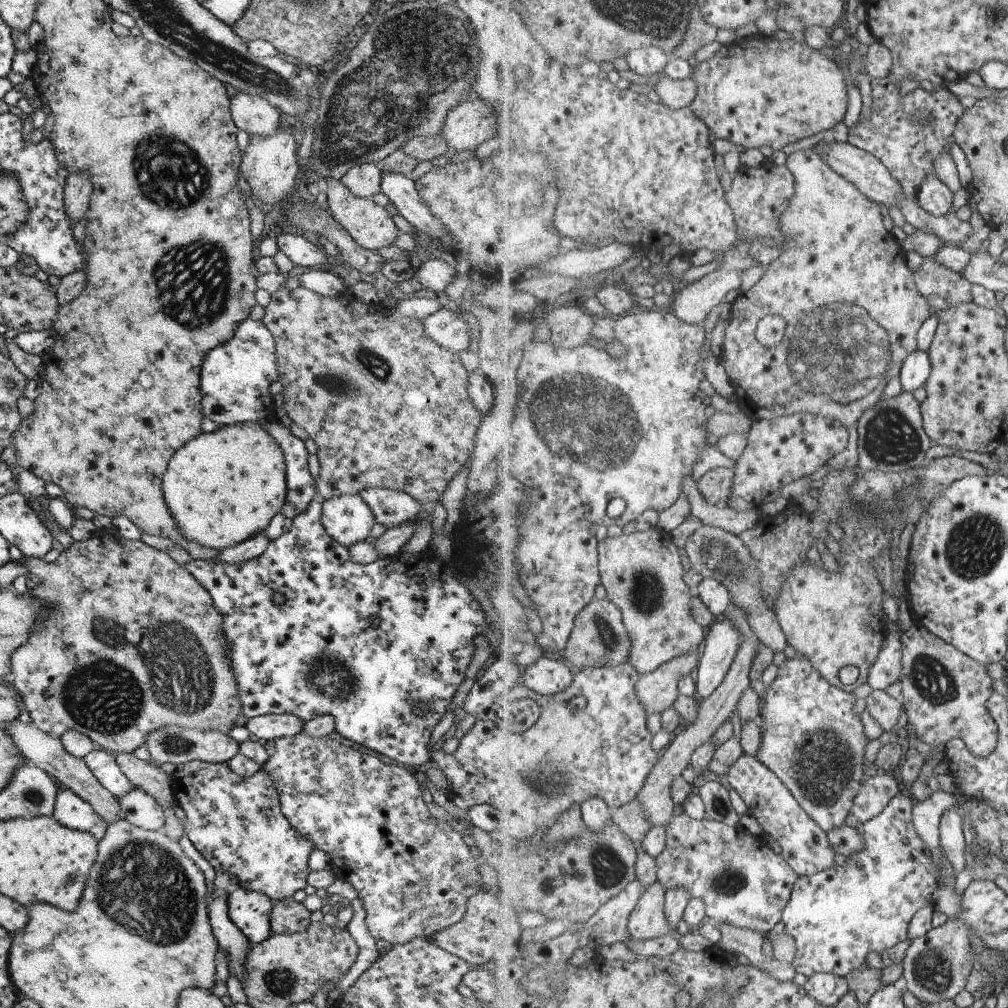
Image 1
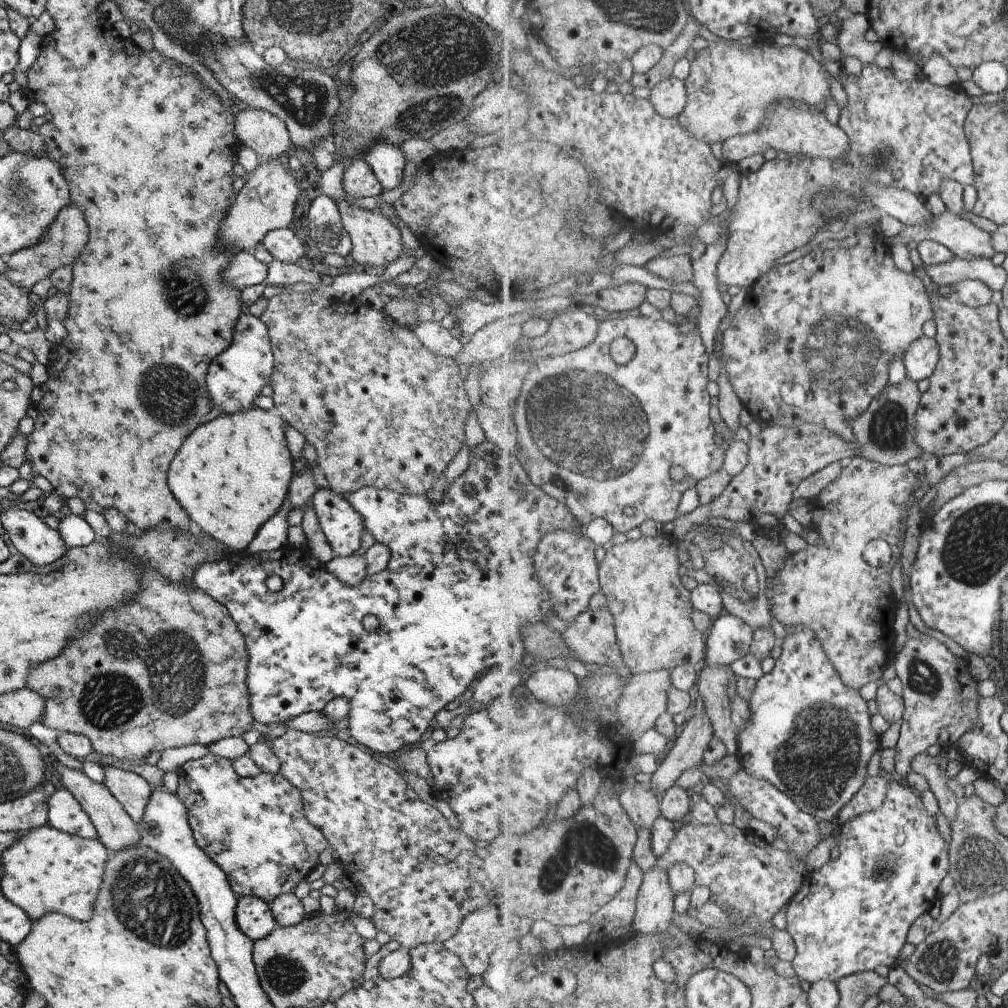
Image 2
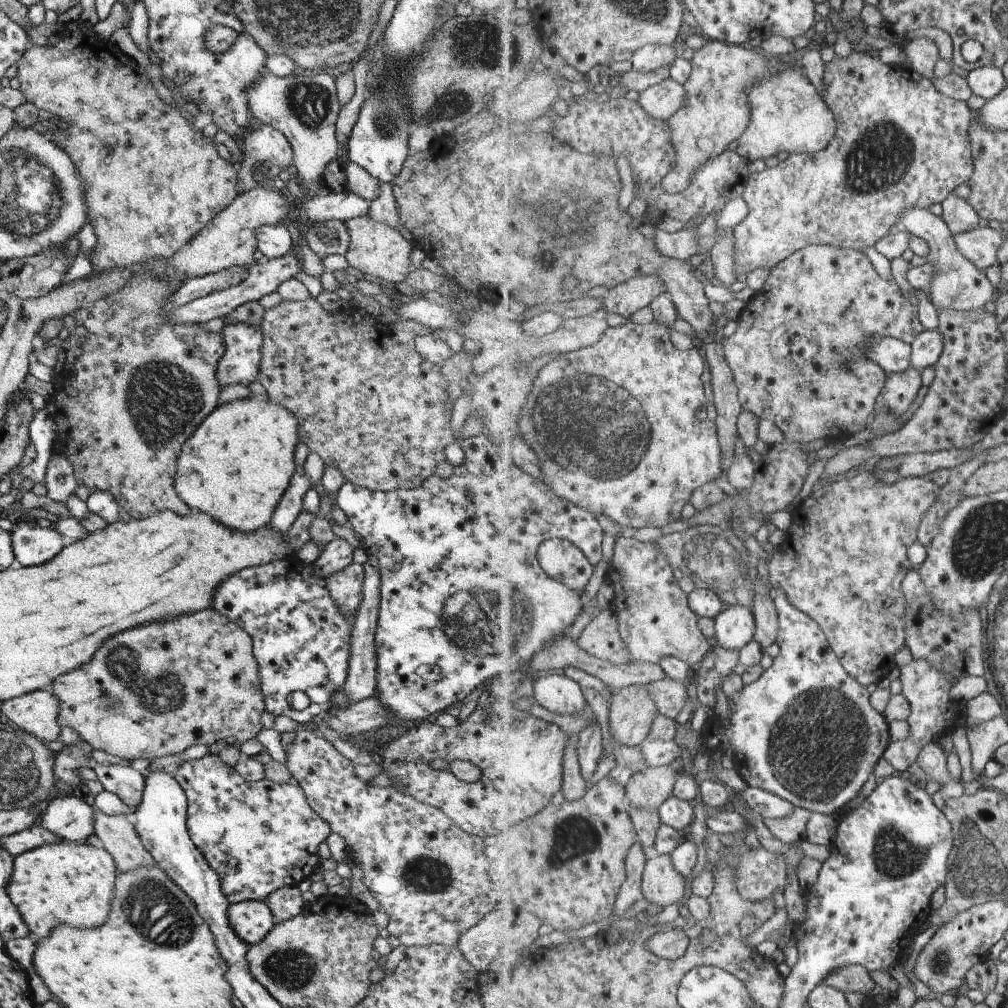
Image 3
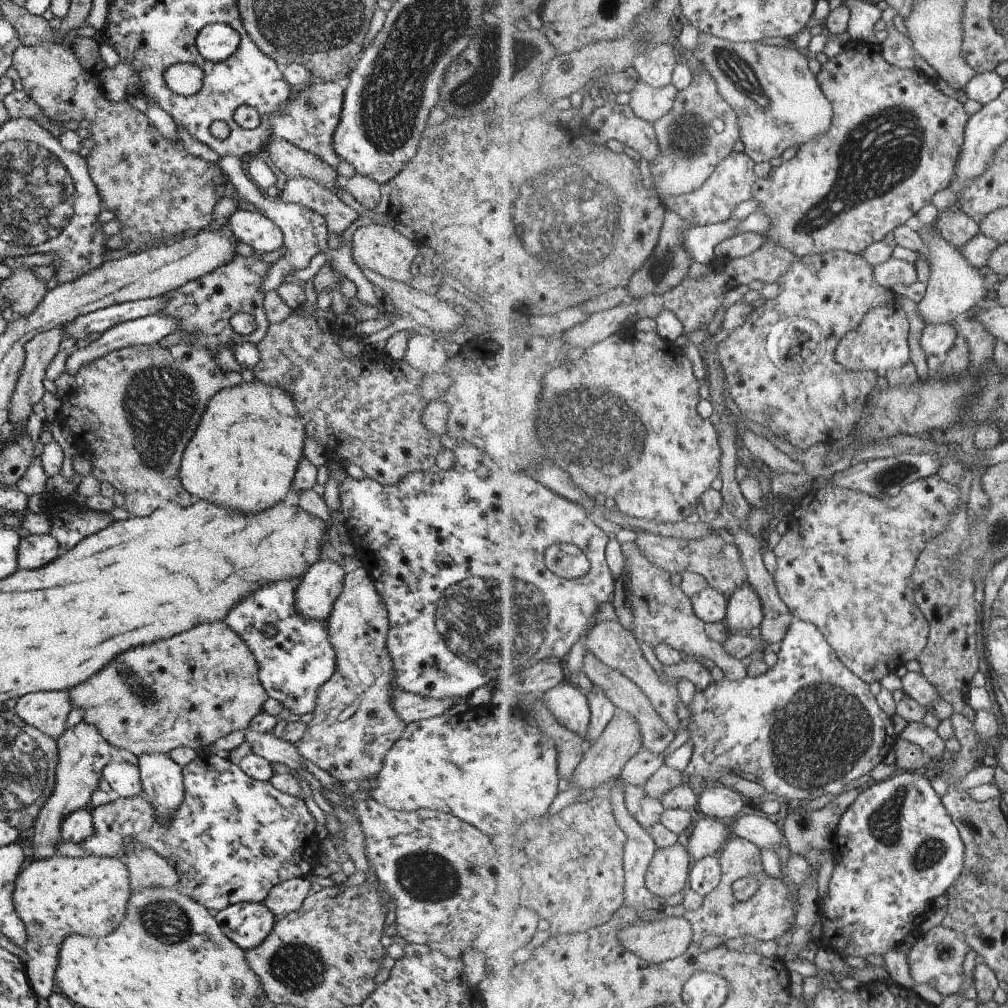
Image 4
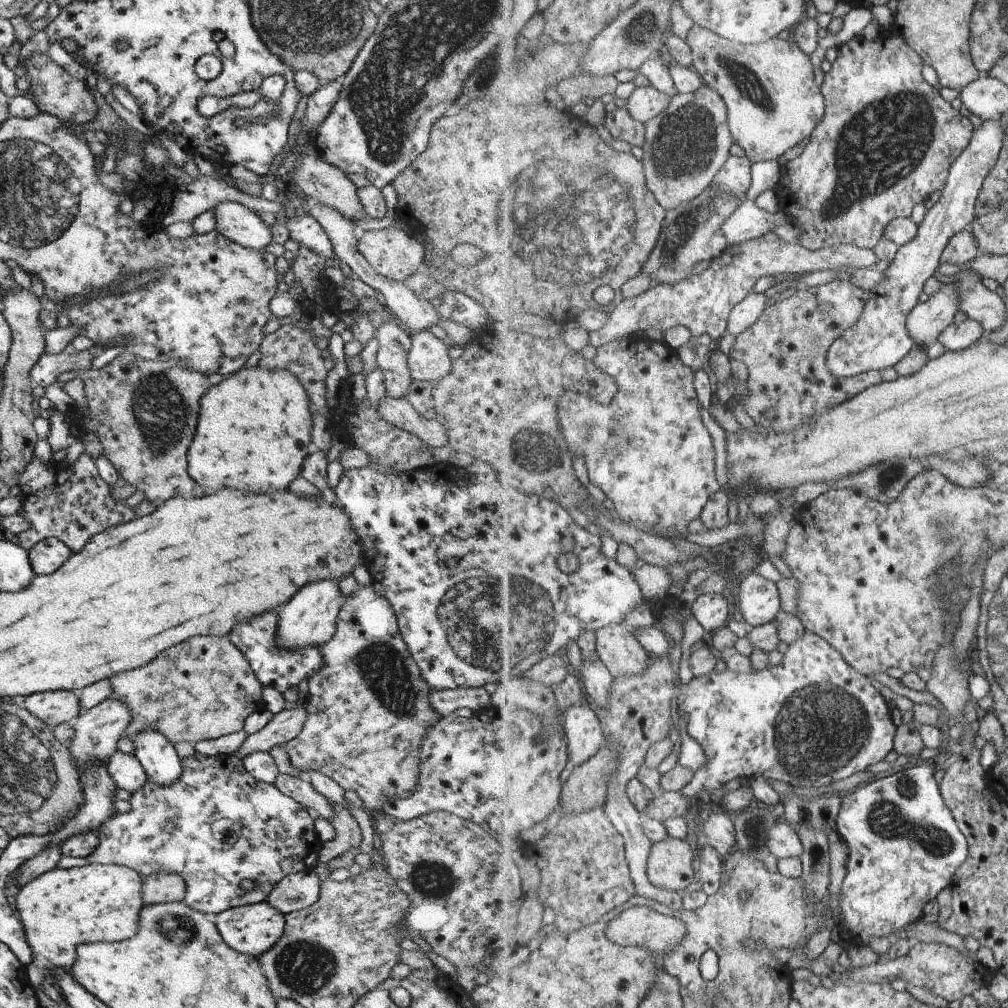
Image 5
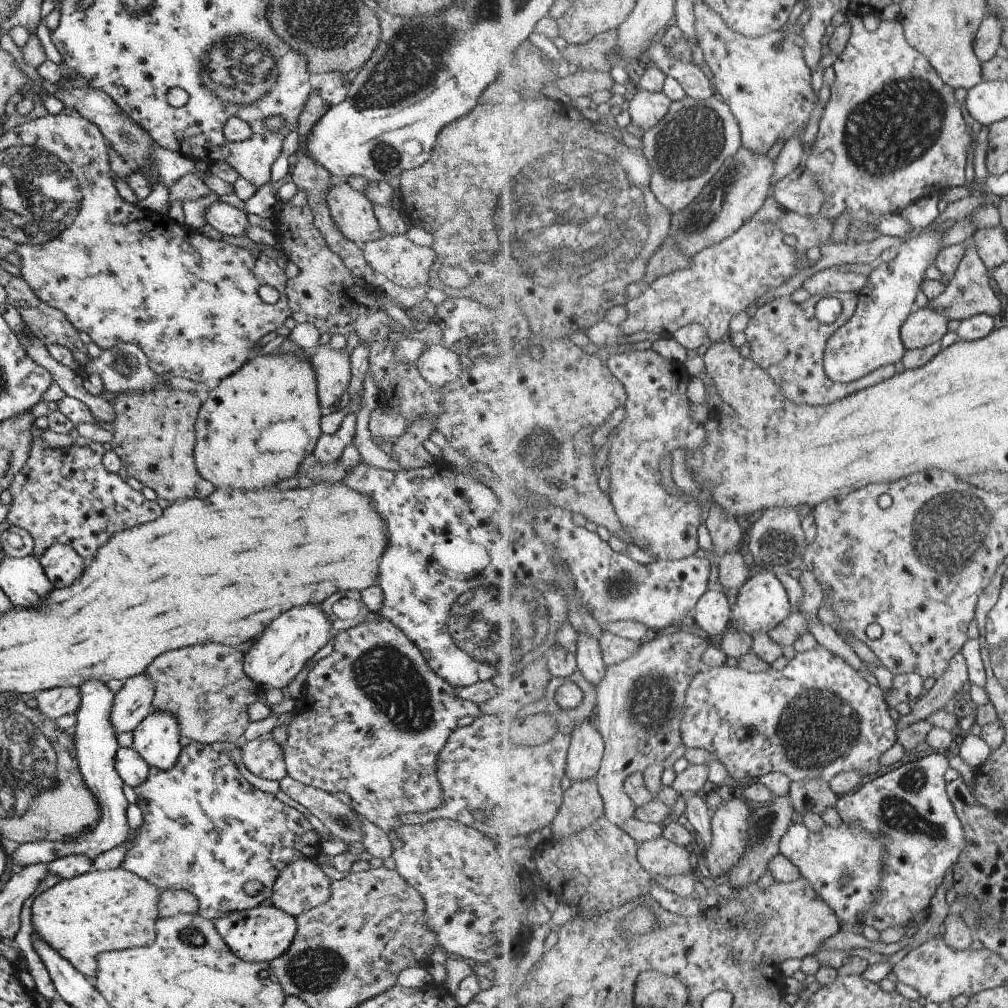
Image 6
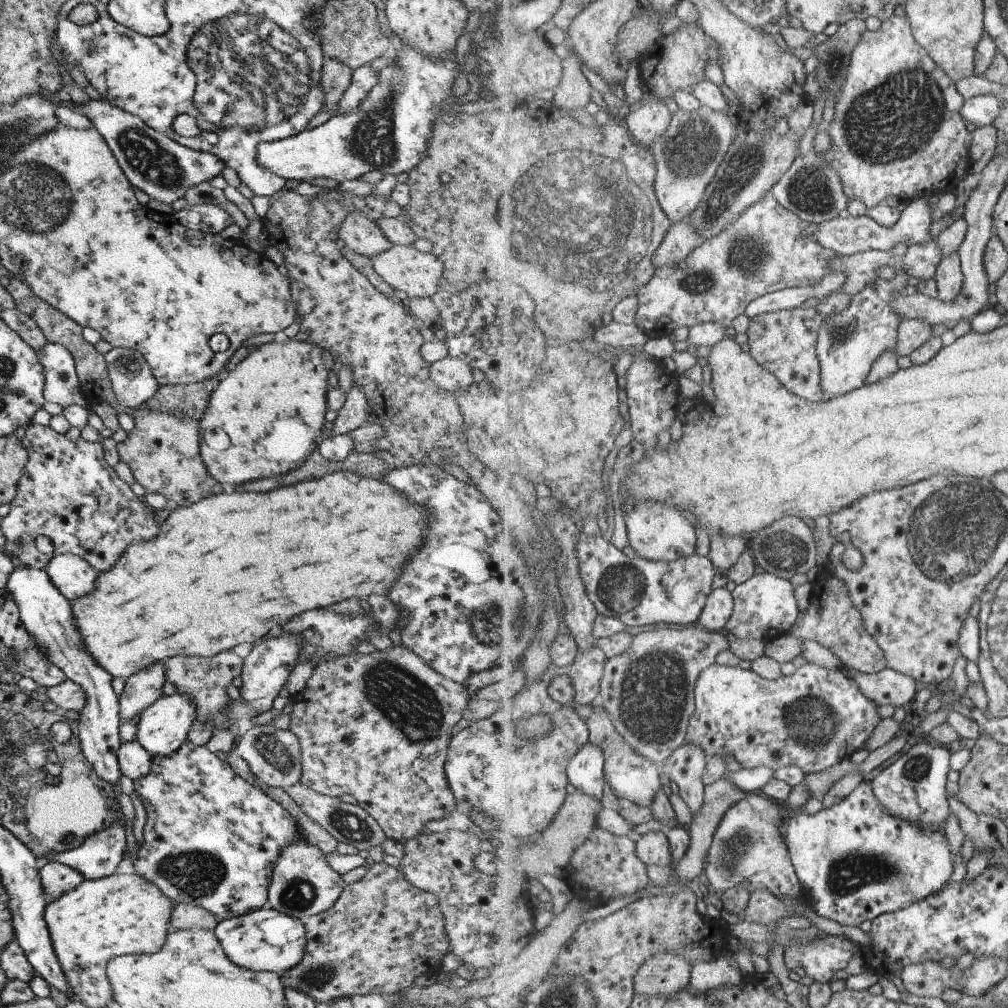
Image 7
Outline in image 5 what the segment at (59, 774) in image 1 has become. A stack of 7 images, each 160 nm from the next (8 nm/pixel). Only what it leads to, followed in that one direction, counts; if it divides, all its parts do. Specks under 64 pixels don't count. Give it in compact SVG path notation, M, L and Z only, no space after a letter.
M153 872L141 878L141 900L144 905L182 902L184 878L173 872Z

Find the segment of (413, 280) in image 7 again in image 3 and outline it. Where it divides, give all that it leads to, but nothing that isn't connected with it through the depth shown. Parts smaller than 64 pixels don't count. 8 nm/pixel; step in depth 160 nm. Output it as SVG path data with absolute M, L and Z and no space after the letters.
M365 215L355 217L346 223L350 241L344 257L348 266L359 270L361 276L365 278L369 276L392 291L403 288L404 279L412 270L409 254L414 247L413 242L405 240L395 228L371 220Z

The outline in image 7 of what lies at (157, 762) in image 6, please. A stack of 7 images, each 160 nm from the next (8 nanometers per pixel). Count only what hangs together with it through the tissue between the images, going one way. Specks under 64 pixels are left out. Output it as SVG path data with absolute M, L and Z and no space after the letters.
M177 692L172 695L161 695L153 704L142 710L137 719L134 720L136 723L134 739L142 747L145 747L151 756L169 756L186 740L187 732L196 727L193 722L195 718L196 708L191 697Z

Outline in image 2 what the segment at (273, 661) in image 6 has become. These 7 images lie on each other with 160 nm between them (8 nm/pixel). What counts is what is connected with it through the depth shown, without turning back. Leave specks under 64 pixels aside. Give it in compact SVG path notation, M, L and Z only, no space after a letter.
M318 488L310 498L313 510L317 515L321 530L326 538L327 544L331 547L335 557L348 557L359 548L359 536L362 530L361 516L347 504L343 496L334 493L330 489Z

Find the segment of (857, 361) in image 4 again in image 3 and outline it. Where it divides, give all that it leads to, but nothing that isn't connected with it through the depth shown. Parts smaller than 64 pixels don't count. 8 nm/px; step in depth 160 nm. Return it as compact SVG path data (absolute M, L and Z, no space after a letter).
M877 335L872 340L855 348L864 358L879 365L885 374L905 372L912 365L912 343L906 343L895 337Z

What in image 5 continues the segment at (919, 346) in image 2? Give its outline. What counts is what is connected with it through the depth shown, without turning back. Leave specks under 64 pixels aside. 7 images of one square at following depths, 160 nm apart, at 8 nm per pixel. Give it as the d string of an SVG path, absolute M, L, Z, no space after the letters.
M966 319L957 324L951 324L939 336L938 342L945 351L963 351L976 343L980 343L987 336L983 326L978 321Z

